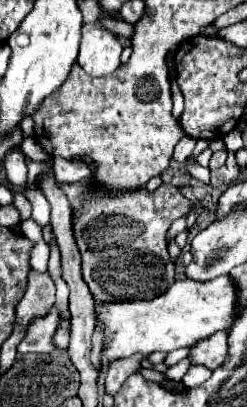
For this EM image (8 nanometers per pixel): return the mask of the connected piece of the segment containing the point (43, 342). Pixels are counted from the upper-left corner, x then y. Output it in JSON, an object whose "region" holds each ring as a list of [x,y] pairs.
{"region":[[[54,304],[46,316],[34,318],[28,324],[28,332],[24,336],[24,340],[18,344],[18,352],[20,354],[28,354],[28,352],[36,352],[36,354],[46,354],[46,352],[54,352],[58,350],[54,344],[54,334],[60,328],[60,310]]]}

